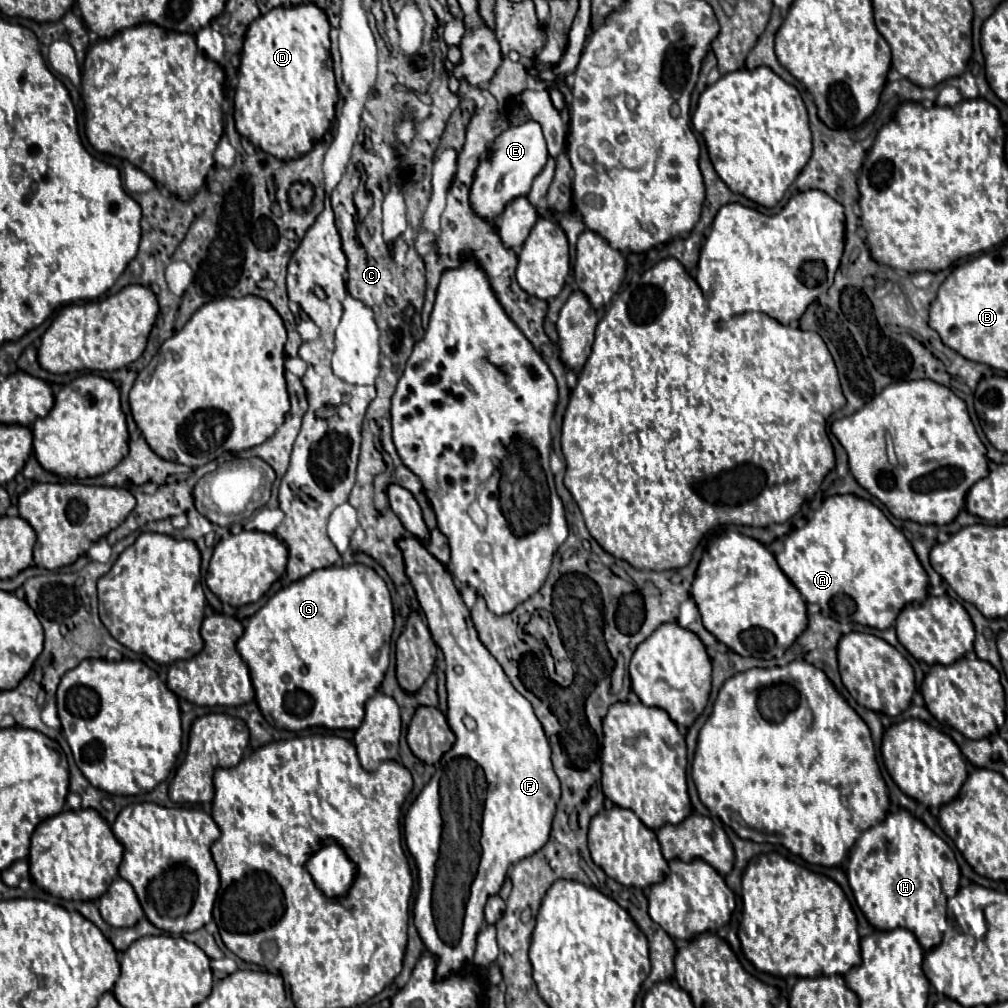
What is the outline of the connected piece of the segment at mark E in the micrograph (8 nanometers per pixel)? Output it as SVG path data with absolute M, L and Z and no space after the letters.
M523 123L523 125L511 125L505 129L489 147L489 155L481 159L475 181L471 187L471 205L473 209L489 219L495 221L497 215L503 211L503 207L513 201L519 195L527 195L531 189L531 183L535 175L541 173L541 169L547 163L547 147L545 137L541 133L541 125L537 123Z

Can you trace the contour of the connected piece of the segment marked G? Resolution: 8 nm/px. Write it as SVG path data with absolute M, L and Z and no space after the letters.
M353 563L353 565L341 565L341 567L325 567L309 573L307 577L283 587L277 591L253 617L249 617L243 637L237 641L237 651L243 657L243 661L249 667L251 681L255 687L255 701L263 713L263 717L277 729L287 731L301 731L307 727L327 727L327 729L357 729L365 717L365 701L375 695L379 689L385 671L389 667L389 649L391 649L391 633L393 633L393 605L391 595L385 585L385 581L367 565Z

